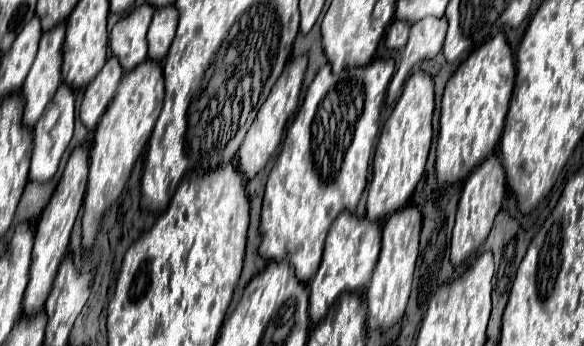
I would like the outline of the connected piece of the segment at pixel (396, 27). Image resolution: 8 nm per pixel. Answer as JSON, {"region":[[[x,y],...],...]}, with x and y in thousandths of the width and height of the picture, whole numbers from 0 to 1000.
{"region":[[[675,55],[664,95],[661,95],[661,136],[664,142],[688,142],[699,118],[699,95],[702,95],[702,66]]]}

